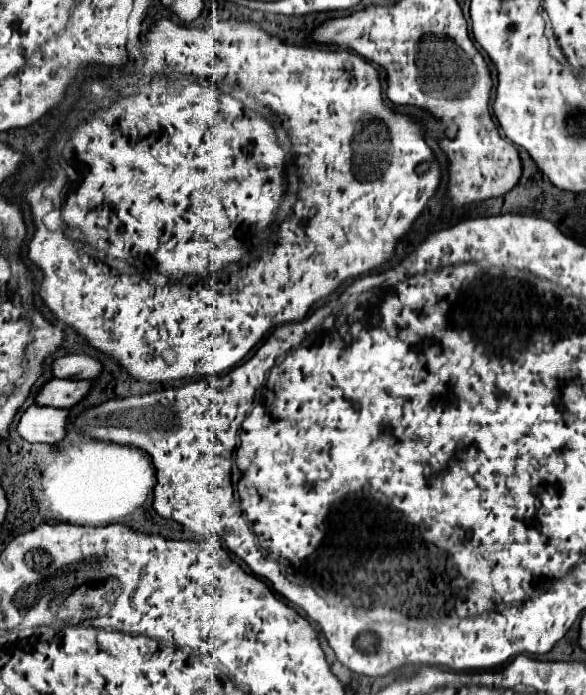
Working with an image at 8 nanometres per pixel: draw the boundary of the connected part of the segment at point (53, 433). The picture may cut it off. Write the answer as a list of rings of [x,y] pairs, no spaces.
[[[30,406],[24,410],[16,430],[26,442],[54,444],[62,440],[66,432],[66,418],[68,418],[68,410],[58,410],[48,406]]]

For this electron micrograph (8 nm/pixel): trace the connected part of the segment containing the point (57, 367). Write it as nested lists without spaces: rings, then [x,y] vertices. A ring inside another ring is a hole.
[[[68,354],[60,356],[52,362],[52,376],[54,378],[70,378],[70,380],[90,380],[98,376],[102,370],[100,362],[90,358],[90,356],[78,356],[78,354]]]

